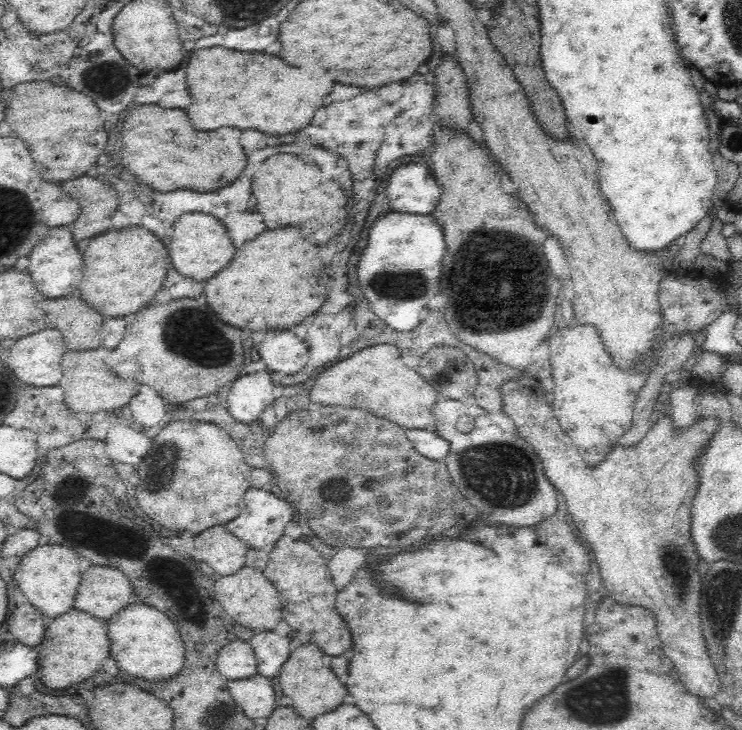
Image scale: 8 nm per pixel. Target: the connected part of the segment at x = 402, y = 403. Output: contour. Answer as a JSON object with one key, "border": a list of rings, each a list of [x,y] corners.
{"border":[[[372,346],[326,368],[328,370],[320,371],[309,392],[311,402],[320,402],[325,408],[342,405],[354,410],[370,410],[372,415],[396,422],[405,430],[434,428],[432,408],[440,396],[416,370],[406,368],[396,346]]]}

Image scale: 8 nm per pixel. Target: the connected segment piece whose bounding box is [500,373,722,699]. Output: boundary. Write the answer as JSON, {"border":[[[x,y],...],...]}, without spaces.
{"border":[[[525,373],[523,376],[508,378],[506,382],[500,384],[504,415],[512,419],[513,431],[516,432],[518,428],[520,436],[524,436],[528,444],[536,448],[538,456],[542,458],[548,482],[555,488],[558,496],[562,496],[565,500],[571,522],[580,532],[580,538],[584,538],[594,552],[608,596],[617,603],[641,606],[653,613],[657,618],[657,629],[663,650],[678,670],[686,690],[690,690],[690,694],[694,696],[713,698],[722,688],[701,629],[699,613],[701,575],[696,570],[700,558],[696,554],[694,542],[690,540],[690,506],[698,490],[694,460],[718,430],[718,419],[702,419],[696,421],[689,429],[674,433],[670,417],[660,416],[636,446],[626,448],[620,443],[614,444],[602,462],[598,462],[596,466],[588,466],[581,453],[576,452],[576,446],[570,442],[565,431],[562,432],[548,396],[535,374]]]}

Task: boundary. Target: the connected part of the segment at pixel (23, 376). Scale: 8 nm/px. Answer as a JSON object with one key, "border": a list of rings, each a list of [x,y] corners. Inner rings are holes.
{"border":[[[46,327],[42,332],[30,334],[26,338],[20,338],[8,354],[8,366],[10,370],[14,370],[14,374],[28,386],[56,386],[62,378],[62,368],[60,368],[60,360],[64,354],[64,340],[62,334],[54,328]]]}

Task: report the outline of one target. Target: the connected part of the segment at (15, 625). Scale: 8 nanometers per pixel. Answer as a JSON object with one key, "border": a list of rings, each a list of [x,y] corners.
{"border":[[[31,603],[17,606],[7,618],[9,631],[23,645],[29,647],[38,646],[46,632],[46,624],[42,616],[42,612],[34,608]]]}

